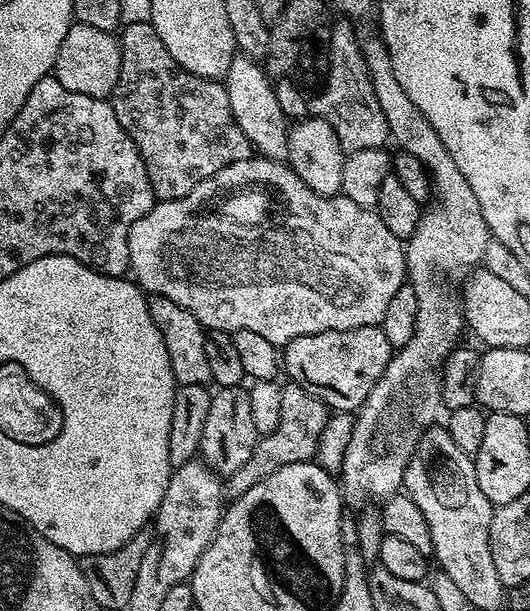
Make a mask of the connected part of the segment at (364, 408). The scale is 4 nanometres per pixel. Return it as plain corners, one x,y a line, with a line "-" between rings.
372,33
360,39
360,48
368,74
372,76
374,97
378,97
378,105
382,105
382,113
386,113
391,142
396,142
399,150
422,161
428,171
436,207
428,205
423,208
418,229
414,229
404,249
406,279
418,296
416,335
393,354
382,377
355,412
354,433
350,433
350,445
346,445
338,472
347,506
355,509
365,506
364,495
368,501
384,501
403,488
406,465
416,451
418,441
428,428
437,426
440,411
442,415
440,377
444,362
461,342
460,334
466,331
462,288
465,278
483,264
490,238
478,197
474,197
474,189
470,189
470,181
466,181
462,169
454,165
454,157
446,153
446,145
442,145
442,137
434,133
434,125
426,121
418,105
406,97
406,89
398,85
384,40
379,34

